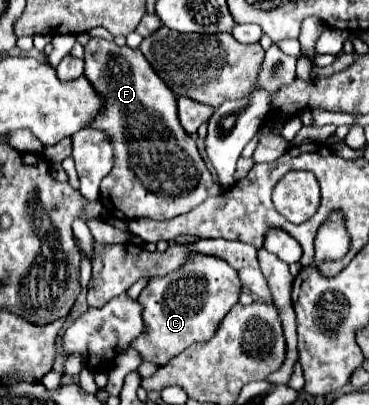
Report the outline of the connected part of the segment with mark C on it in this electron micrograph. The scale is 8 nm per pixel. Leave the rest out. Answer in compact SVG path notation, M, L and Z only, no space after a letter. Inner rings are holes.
M190 252L186 264L176 272L162 278L150 278L146 288L140 292L144 332L132 340L132 348L140 352L142 360L164 366L190 344L210 340L220 320L240 300L240 292L242 284L238 272L228 262L216 256Z

